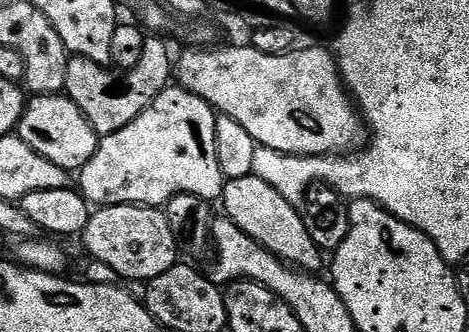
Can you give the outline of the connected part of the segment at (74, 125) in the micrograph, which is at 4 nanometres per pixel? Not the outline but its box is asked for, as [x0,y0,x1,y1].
[17,93,100,173]

